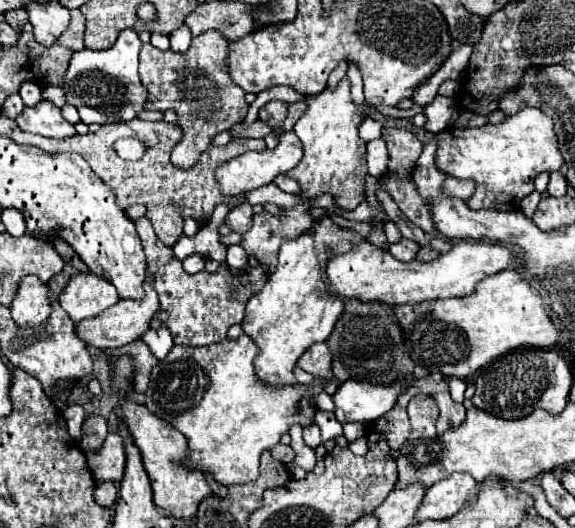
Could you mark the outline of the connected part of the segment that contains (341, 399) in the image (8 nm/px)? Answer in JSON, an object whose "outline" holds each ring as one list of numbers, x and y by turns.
{"outline":[[347,380,331,396,335,404,333,414,341,424,347,422,371,424,393,408,397,394,401,394,401,390,405,390,407,386,409,386,407,380,389,386,373,386,365,382]]}

